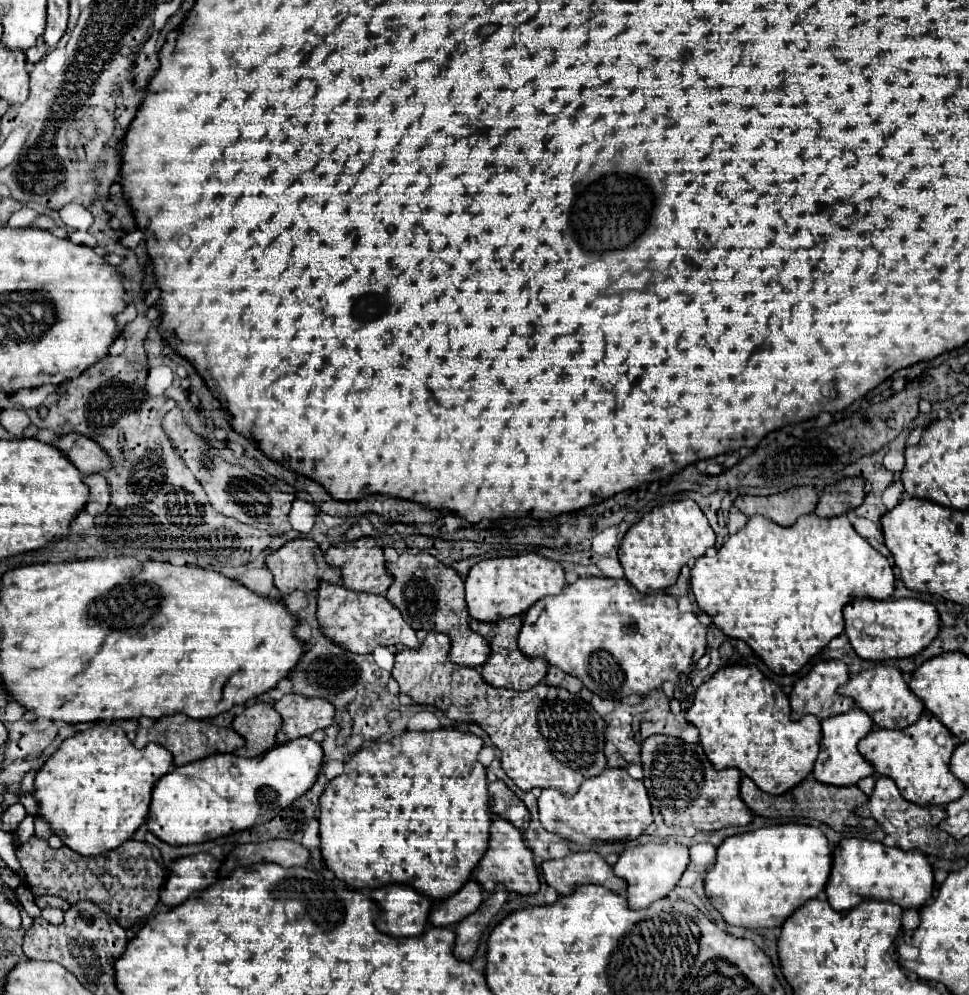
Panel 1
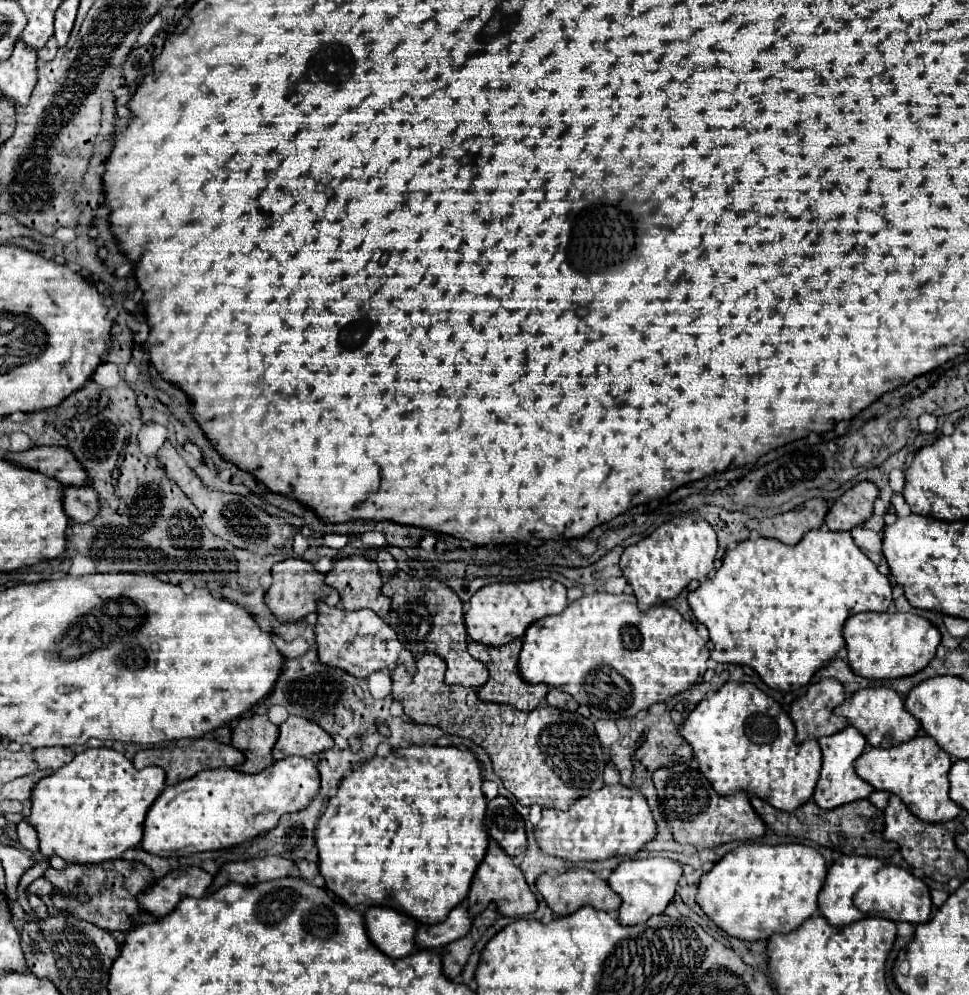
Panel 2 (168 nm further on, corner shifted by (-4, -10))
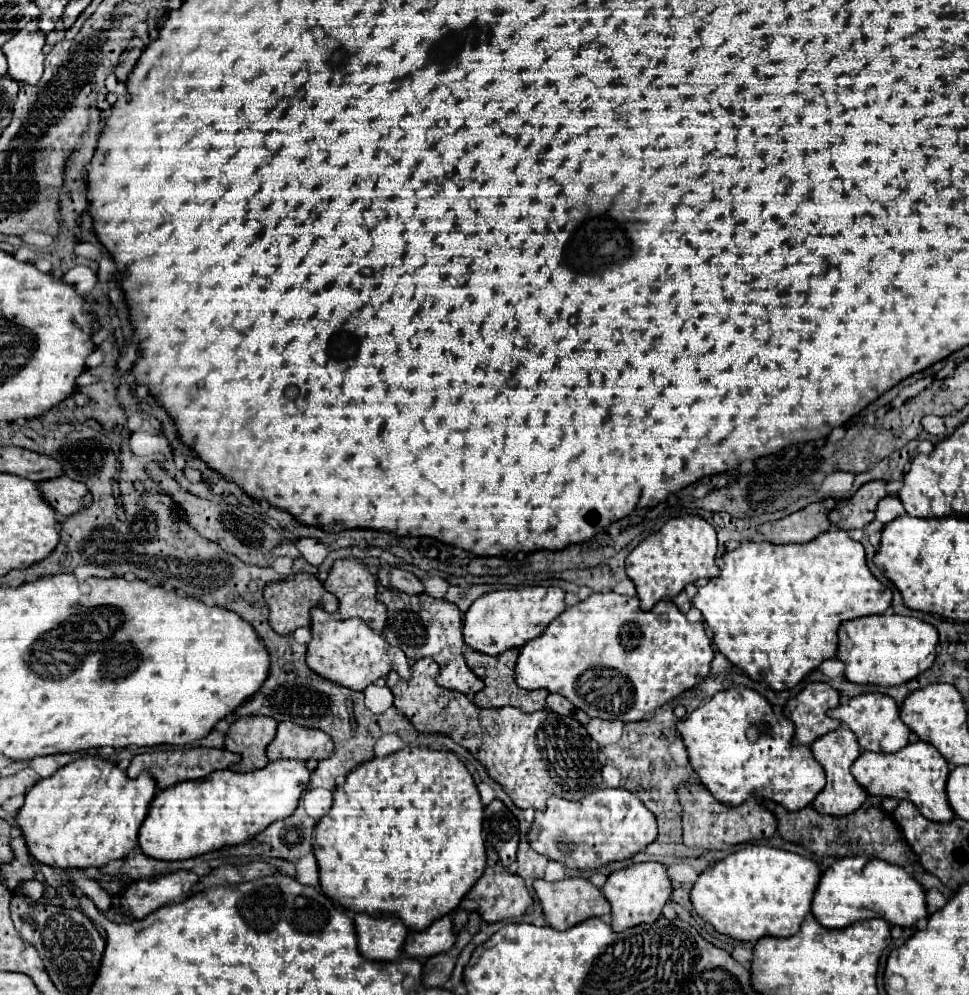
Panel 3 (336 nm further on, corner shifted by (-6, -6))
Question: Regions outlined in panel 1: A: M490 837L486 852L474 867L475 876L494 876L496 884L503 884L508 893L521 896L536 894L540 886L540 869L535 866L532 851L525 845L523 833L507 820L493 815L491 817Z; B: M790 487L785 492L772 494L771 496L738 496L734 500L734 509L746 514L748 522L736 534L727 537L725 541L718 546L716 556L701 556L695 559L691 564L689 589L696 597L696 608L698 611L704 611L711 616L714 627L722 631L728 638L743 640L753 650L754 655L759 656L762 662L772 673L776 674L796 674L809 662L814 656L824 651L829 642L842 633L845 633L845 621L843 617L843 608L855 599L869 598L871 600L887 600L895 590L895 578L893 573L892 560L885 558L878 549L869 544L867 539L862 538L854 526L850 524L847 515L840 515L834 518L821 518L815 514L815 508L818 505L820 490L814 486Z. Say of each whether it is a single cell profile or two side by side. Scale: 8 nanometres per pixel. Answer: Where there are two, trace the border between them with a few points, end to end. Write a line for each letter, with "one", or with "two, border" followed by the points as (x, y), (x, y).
A: one
B: two, border (814, 513), (803, 514), (789, 526), (779, 525), (761, 514), (755, 514), (748, 518)

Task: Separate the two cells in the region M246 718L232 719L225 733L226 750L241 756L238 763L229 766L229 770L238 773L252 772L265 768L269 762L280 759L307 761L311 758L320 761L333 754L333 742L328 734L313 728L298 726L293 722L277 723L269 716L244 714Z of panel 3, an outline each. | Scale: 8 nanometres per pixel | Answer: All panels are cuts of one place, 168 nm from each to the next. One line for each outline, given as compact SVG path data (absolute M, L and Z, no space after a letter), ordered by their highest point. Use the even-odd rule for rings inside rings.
M244 714L246 718L232 719L225 733L226 750L241 756L238 763L229 766L229 770L238 773L260 770L269 764L266 747L277 733L277 722L269 716Z
M293 722L277 723L277 733L272 742L266 747L266 757L269 762L280 759L307 761L311 758L320 761L333 754L333 742L328 734L313 728L298 726Z

